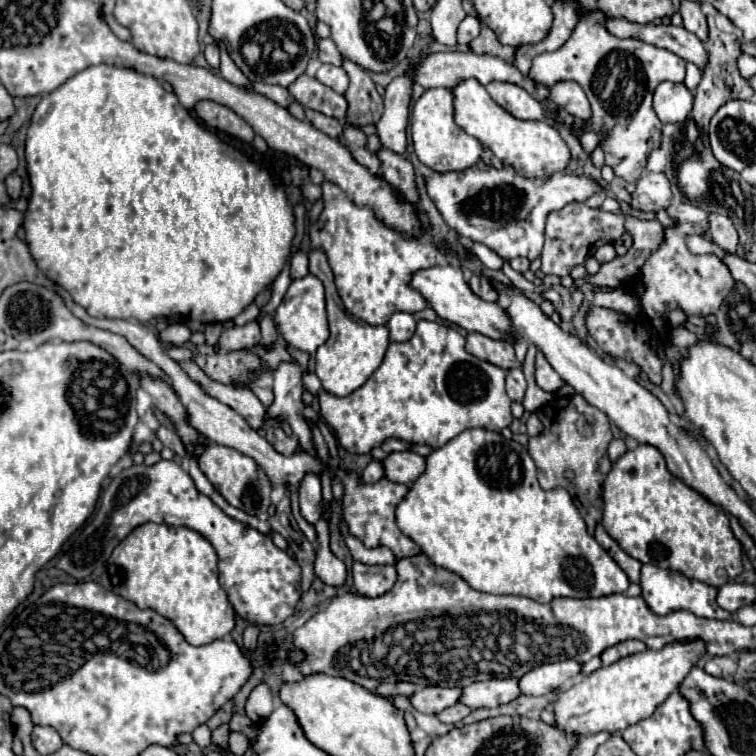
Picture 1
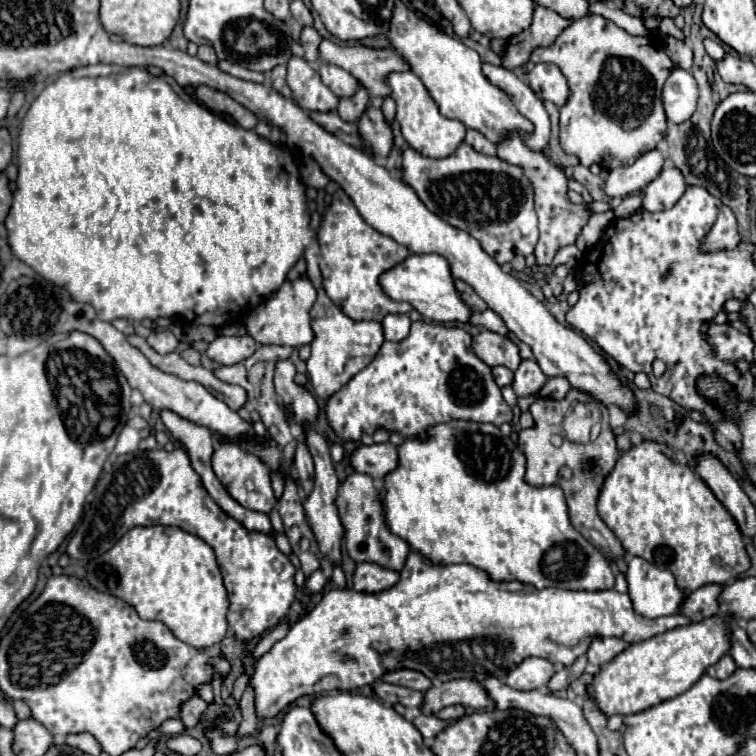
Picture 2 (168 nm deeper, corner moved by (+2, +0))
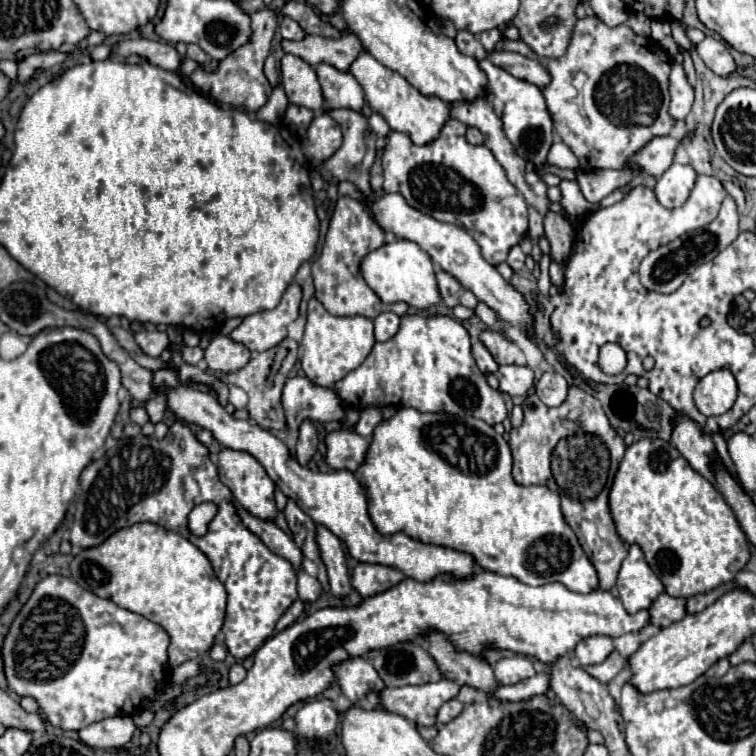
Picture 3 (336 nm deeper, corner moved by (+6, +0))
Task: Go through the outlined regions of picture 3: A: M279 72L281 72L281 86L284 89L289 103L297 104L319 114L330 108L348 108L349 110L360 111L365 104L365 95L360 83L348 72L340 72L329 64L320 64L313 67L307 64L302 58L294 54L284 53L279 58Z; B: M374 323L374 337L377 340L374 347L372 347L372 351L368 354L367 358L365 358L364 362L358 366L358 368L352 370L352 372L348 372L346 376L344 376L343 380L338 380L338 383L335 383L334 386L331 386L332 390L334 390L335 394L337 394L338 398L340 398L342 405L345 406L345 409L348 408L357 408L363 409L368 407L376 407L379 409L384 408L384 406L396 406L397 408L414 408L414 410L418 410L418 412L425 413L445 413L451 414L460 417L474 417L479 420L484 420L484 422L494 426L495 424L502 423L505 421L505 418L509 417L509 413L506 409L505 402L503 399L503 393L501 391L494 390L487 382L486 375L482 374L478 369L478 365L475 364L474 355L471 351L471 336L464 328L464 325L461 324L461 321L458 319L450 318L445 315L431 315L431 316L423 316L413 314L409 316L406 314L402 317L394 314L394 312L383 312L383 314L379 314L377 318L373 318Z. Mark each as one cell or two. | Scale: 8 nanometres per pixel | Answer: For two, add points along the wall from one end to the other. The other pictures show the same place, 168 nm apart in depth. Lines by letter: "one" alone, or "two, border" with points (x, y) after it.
A: two, border (315, 67), (316, 79), (321, 88), (324, 101), (327, 104)
B: two, border (401, 317), (397, 332), (385, 341), (377, 341)

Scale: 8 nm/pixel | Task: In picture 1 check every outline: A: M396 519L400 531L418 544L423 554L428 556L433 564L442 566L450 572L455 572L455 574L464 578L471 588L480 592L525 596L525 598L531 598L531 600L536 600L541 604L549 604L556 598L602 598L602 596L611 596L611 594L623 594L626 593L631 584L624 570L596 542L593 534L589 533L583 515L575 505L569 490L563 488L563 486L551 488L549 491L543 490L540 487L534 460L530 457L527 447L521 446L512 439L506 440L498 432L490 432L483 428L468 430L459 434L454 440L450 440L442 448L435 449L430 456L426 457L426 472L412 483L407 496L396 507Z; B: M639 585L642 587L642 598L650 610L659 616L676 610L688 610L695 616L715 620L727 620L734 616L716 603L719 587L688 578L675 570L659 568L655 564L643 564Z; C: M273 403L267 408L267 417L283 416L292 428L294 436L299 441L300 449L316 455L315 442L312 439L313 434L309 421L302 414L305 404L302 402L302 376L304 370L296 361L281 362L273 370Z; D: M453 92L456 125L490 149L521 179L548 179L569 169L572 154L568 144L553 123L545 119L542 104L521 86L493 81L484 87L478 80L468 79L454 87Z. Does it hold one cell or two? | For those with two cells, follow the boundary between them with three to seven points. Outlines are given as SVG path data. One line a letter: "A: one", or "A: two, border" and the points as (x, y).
A: one
B: one
C: one
D: two, border (485, 87), (487, 93), (499, 105), (516, 117), (529, 120), (544, 119)

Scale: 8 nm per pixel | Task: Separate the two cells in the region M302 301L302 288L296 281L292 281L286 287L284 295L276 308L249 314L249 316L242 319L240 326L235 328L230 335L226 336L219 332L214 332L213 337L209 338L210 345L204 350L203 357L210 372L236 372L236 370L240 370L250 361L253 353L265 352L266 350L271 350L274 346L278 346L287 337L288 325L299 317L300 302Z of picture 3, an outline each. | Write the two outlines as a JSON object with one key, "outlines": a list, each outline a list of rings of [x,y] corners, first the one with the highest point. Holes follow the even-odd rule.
{"outlines":[[[[292,281],[276,308],[243,318],[240,326],[230,334],[230,339],[244,344],[252,354],[271,350],[287,337],[288,325],[299,317],[302,301],[302,288]]],[[[214,332],[210,345],[204,350],[204,360],[212,371],[236,372],[250,361],[251,350],[244,344],[230,339],[230,335]]]]}

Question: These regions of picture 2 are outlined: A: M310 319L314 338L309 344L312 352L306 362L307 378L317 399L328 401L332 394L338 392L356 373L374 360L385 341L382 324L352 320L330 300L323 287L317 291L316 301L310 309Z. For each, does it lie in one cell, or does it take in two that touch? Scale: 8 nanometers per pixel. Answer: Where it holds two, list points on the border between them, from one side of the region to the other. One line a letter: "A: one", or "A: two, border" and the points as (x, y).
A: one

